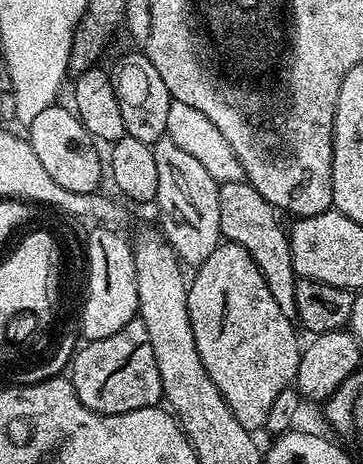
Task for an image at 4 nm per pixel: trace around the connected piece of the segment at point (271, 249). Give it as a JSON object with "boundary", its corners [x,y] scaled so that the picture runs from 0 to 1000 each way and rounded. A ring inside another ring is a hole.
{"boundary":[[[664,390],[658,394],[612,394],[601,416],[601,485],[606,504],[625,522],[667,528],[689,554],[700,554],[700,571],[733,597],[733,614],[744,623],[744,640],[766,649],[766,666],[788,675],[788,683],[813,690],[813,619],[821,603],[810,563],[804,560],[804,539],[793,526],[793,506],[771,491],[774,466],[758,446],[700,407],[691,394]]]}

